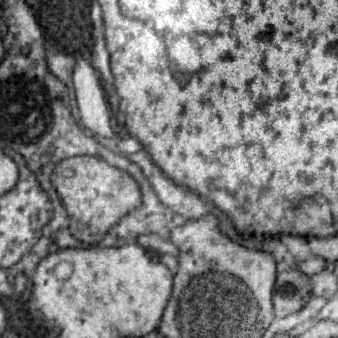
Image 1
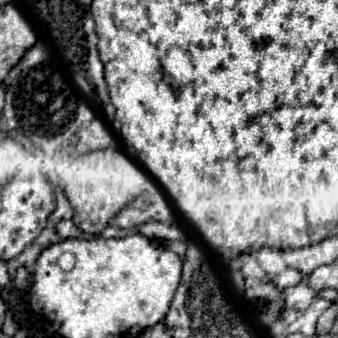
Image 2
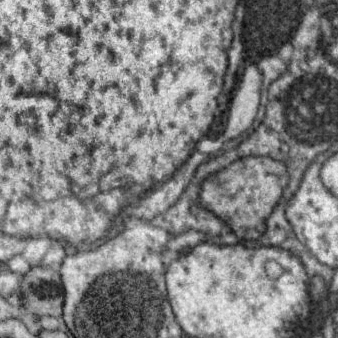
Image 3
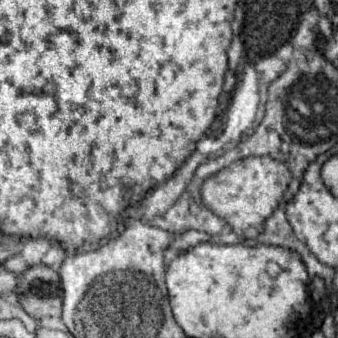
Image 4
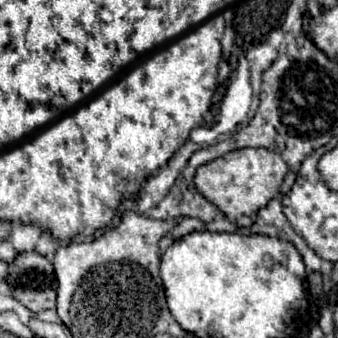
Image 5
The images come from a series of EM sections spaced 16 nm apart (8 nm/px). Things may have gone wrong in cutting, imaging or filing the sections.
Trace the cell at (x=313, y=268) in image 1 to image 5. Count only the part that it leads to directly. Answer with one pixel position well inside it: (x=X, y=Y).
(x=7, y=252)

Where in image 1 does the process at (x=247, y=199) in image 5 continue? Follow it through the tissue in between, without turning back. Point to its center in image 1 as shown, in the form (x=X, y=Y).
(x=96, y=195)

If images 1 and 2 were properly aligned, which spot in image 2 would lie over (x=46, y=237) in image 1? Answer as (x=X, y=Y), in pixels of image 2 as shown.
(x=49, y=228)

